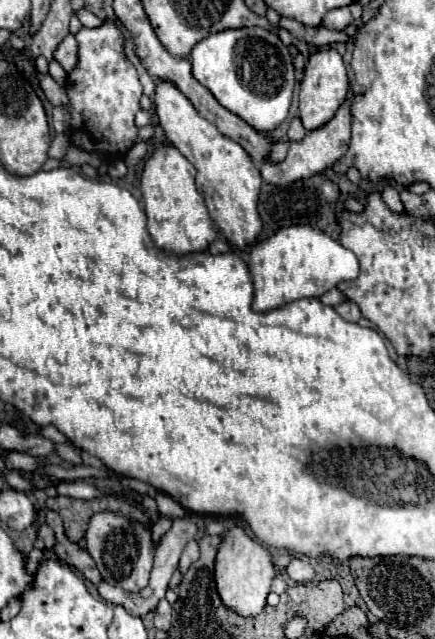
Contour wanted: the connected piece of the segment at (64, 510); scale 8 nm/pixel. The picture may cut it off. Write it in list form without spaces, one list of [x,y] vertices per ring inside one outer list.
[[[55,497],[47,501],[47,507],[57,511],[63,519],[67,537],[71,541],[79,541],[85,531],[87,531],[87,519],[91,519],[93,513],[97,511],[113,511],[119,515],[125,515],[129,519],[141,521],[141,523],[149,523],[149,519],[137,511],[137,507],[117,499],[117,497],[95,497],[95,499],[73,499],[73,497]]]

